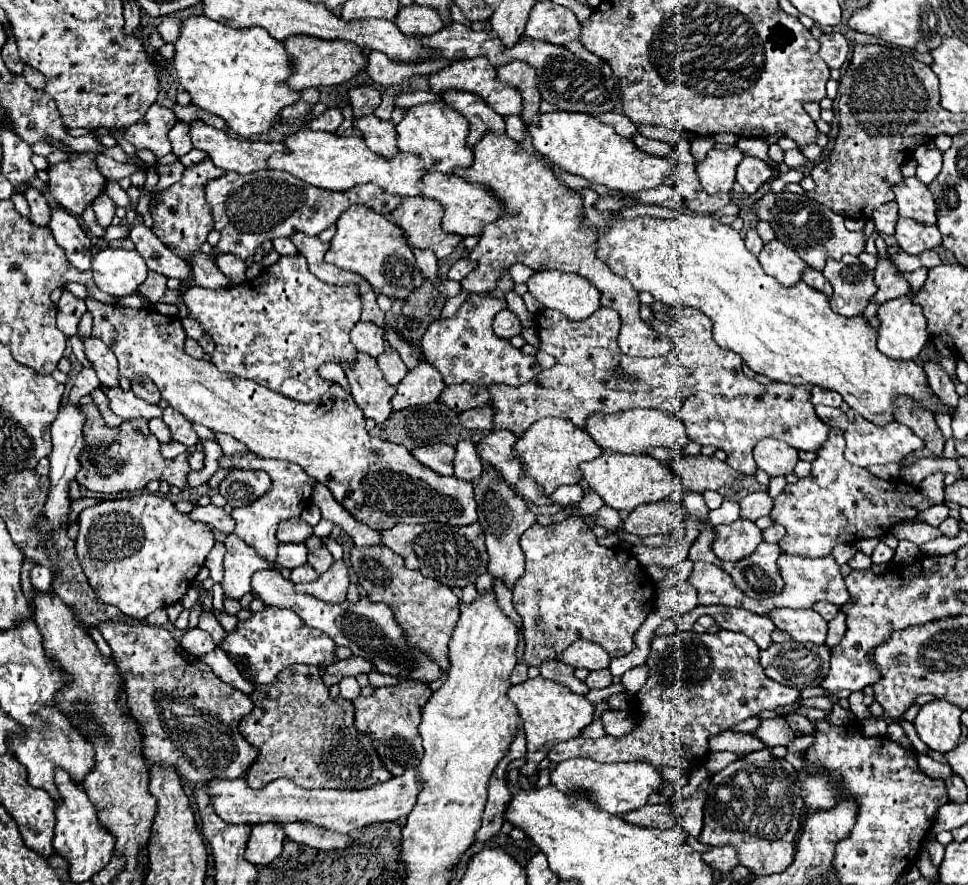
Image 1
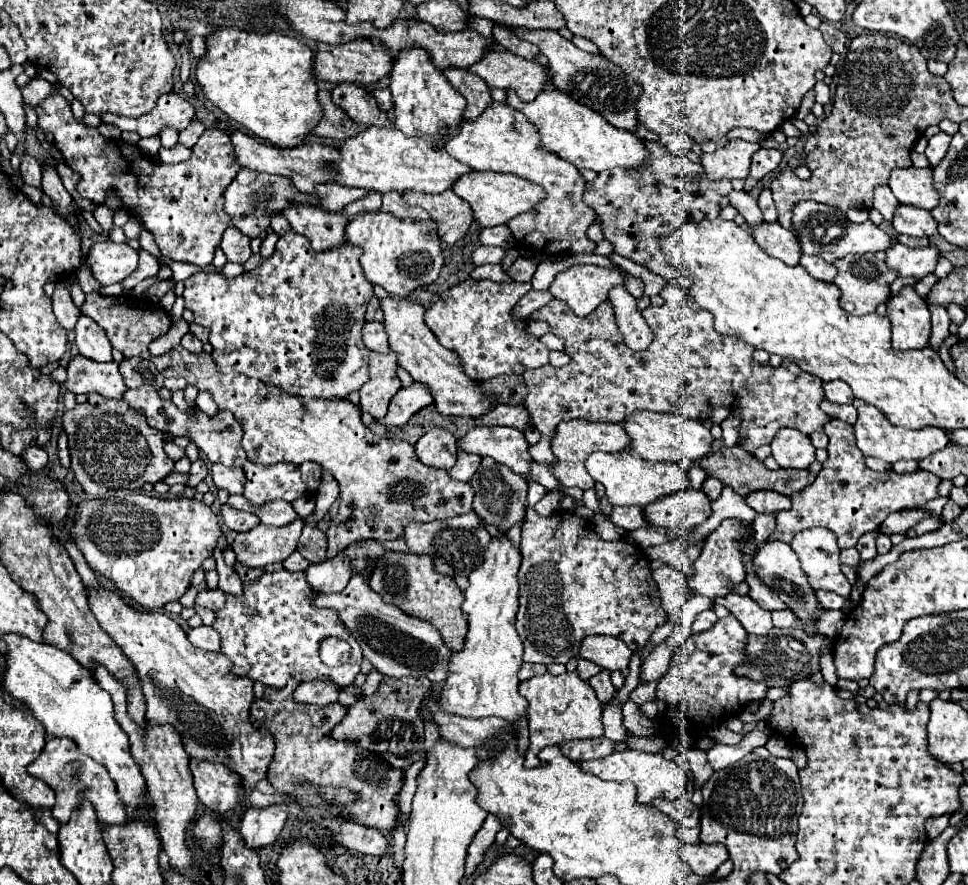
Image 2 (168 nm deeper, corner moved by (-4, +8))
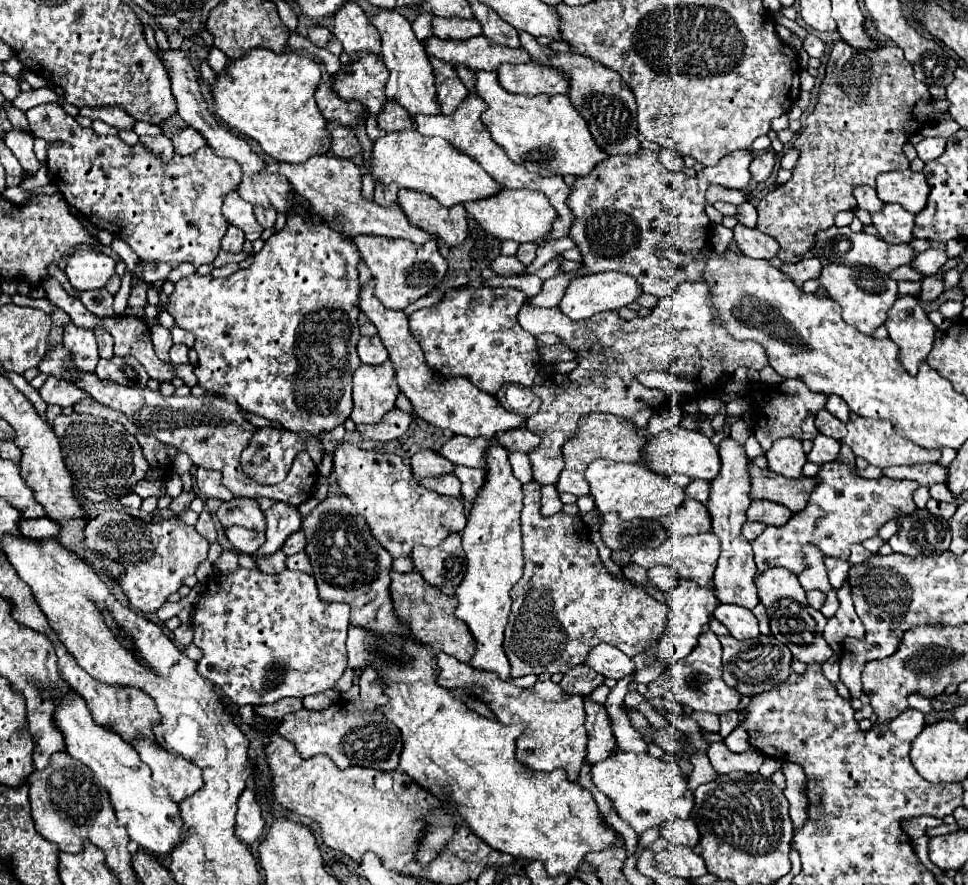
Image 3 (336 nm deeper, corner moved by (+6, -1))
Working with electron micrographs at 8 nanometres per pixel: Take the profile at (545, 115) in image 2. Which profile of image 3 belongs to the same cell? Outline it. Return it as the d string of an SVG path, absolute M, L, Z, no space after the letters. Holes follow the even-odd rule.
M475 70L475 90L487 104L485 114L481 114L481 122L485 124L487 132L507 152L507 156L525 170L541 176L587 176L595 164L607 158L607 154L595 144L587 122L579 110L571 106L567 96L511 94L501 88L495 72L485 70Z

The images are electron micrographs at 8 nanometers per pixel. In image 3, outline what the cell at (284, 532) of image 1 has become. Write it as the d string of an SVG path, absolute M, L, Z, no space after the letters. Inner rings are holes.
M231 498L229 502L223 502L215 514L223 528L243 526L257 532L265 530L265 516L259 510L257 502L251 498Z

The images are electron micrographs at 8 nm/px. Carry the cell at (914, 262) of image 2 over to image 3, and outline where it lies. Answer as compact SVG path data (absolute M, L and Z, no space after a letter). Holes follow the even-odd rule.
M929 248L921 254L915 256L915 260L911 262L911 266L915 270L919 270L923 276L933 276L939 272L939 268L943 268L951 258L947 256L947 252L943 250L935 250L935 248Z

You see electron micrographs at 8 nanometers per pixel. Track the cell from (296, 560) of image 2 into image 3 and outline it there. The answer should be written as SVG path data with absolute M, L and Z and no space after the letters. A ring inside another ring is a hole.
M279 550L277 554L271 554L269 558L259 558L255 560L257 568L261 572L267 572L267 574L279 574L285 570L285 554Z

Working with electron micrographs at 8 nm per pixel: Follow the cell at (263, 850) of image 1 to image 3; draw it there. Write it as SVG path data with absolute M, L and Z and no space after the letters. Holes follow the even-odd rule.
M247 786L239 796L239 810L237 810L237 824L235 834L245 844L253 844L261 832L263 832L263 818L261 818L261 806L255 800L255 790Z

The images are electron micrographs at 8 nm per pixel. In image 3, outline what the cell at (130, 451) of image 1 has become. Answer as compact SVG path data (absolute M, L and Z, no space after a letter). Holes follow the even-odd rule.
M73 412L71 416L57 416L53 422L53 430L61 440L65 466L73 476L73 486L87 500L117 500L129 494L131 486L143 480L149 470L137 438L129 434L123 424L111 420L103 422L93 416Z

